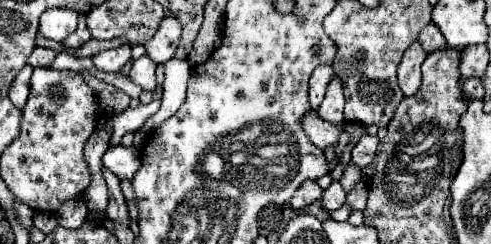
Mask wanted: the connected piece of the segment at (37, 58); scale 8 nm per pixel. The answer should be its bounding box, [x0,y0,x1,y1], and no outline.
[28,47,56,67]

